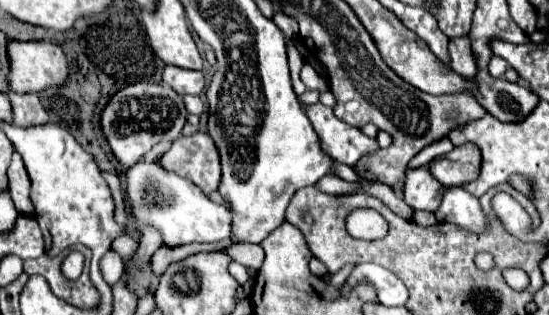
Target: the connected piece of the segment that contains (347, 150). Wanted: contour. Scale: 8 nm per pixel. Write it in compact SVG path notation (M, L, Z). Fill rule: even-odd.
M315 103L305 107L305 113L315 129L315 133L319 135L321 147L325 149L327 155L331 155L331 159L337 163L343 163L351 169L357 167L357 163L361 161L361 157L365 155L373 155L379 151L377 139L365 137L359 129L339 121L333 115L331 107L325 107L323 103Z

